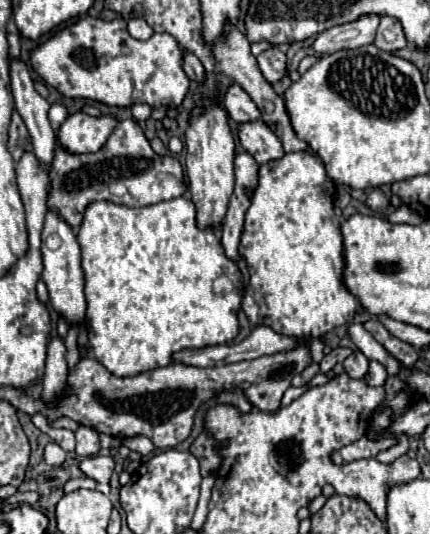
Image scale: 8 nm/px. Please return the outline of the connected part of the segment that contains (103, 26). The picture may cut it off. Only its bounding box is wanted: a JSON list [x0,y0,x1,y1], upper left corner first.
[31,17,189,107]

